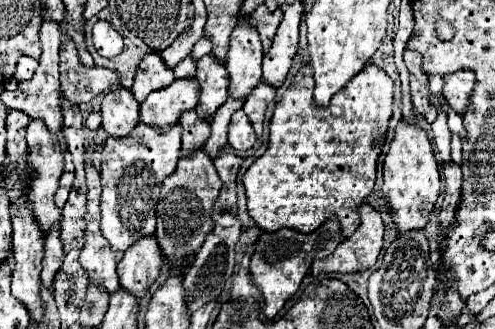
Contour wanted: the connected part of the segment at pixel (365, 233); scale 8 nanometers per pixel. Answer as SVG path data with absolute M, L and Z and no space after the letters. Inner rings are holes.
M367 203L359 207L361 223L355 233L337 245L337 249L311 265L315 277L331 277L335 273L357 273L373 267L383 247L381 215Z

